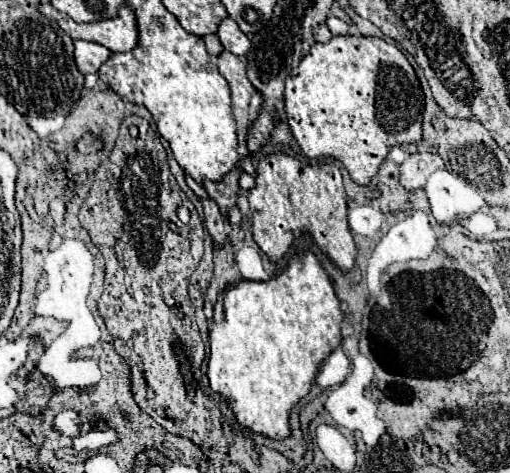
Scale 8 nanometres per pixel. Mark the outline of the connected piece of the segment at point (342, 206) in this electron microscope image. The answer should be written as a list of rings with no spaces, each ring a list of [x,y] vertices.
[[[287,153],[265,155],[255,171],[255,189],[247,193],[247,199],[251,207],[251,233],[259,249],[271,261],[279,261],[289,251],[295,235],[307,231],[341,271],[349,271],[357,253],[347,225],[347,197],[341,171],[331,163],[303,163]]]

